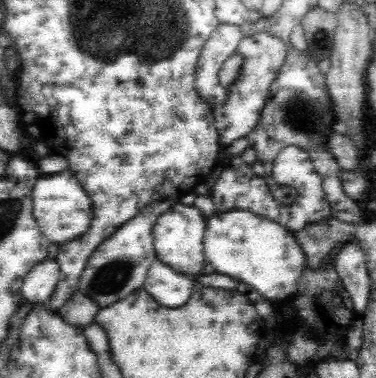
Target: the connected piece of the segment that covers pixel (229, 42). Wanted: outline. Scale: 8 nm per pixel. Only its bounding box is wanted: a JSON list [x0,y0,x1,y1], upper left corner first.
[195,23,242,107]

